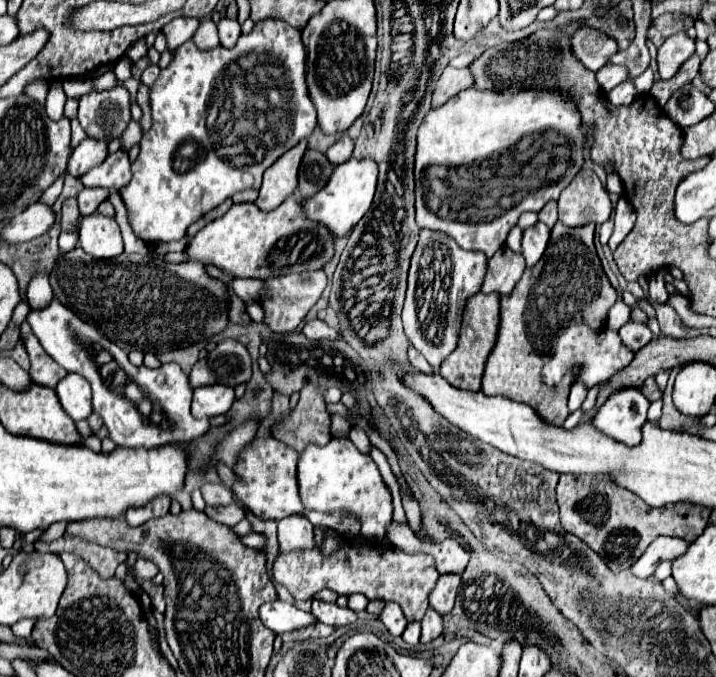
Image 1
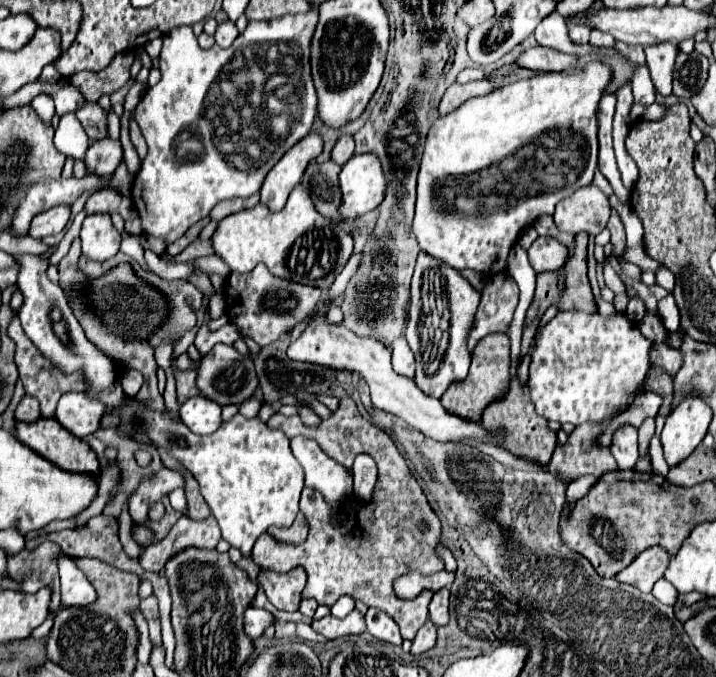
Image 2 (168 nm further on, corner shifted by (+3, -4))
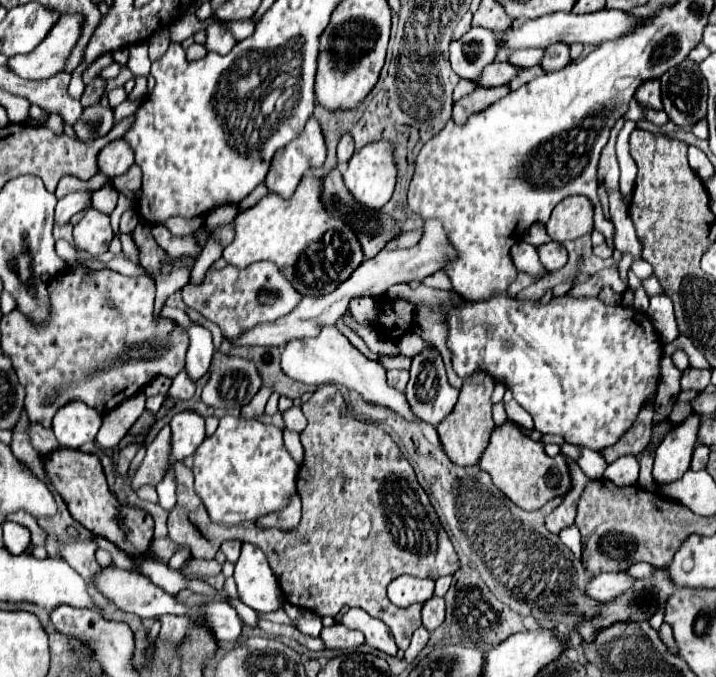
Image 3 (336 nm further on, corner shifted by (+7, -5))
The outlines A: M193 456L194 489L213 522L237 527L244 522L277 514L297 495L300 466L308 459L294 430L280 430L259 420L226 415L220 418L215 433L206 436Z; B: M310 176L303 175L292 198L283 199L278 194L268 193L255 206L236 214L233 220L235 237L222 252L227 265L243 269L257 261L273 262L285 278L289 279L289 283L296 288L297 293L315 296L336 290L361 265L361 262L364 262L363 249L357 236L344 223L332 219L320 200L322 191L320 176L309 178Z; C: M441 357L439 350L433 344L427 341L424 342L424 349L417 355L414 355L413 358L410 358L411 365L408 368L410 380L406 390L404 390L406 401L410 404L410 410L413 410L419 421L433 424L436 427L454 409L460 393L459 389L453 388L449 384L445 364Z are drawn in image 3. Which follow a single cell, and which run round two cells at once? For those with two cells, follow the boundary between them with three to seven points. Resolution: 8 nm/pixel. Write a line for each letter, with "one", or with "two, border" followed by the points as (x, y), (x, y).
A: two, border (283, 431), (283, 442), (286, 450), (299, 467)
B: one
C: one

